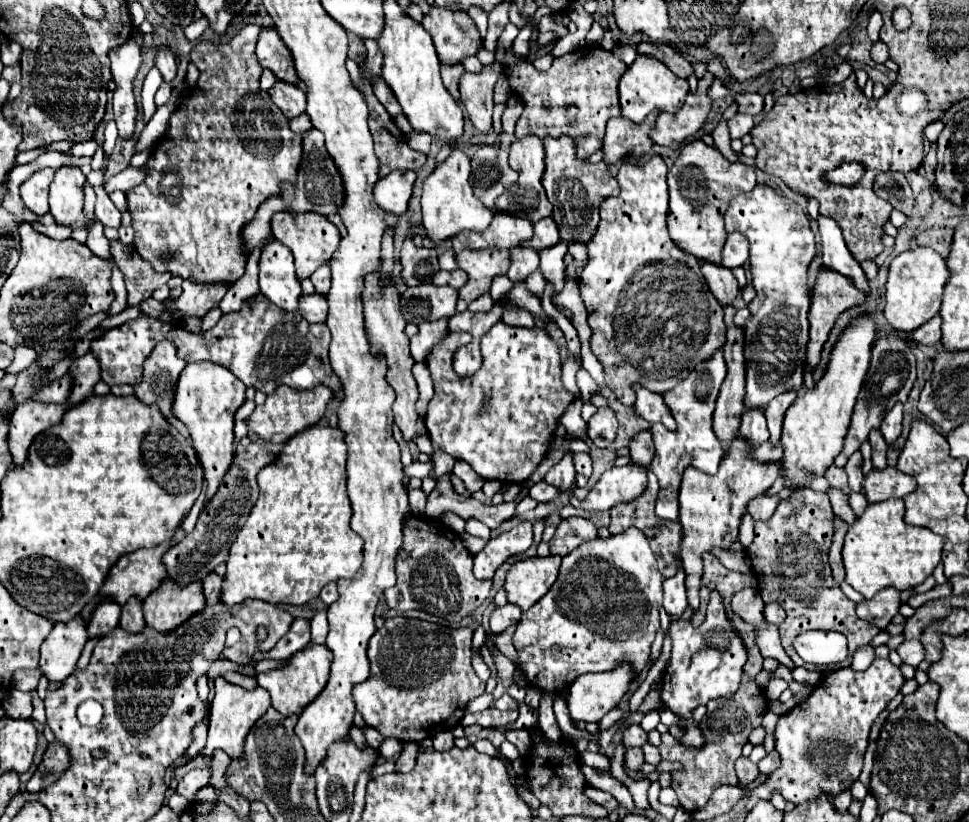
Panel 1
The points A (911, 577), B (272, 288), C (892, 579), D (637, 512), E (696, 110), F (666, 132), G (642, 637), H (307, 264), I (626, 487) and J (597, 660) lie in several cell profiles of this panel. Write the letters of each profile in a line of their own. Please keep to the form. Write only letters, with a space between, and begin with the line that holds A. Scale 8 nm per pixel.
A C
B
D
E F
G J
H
I

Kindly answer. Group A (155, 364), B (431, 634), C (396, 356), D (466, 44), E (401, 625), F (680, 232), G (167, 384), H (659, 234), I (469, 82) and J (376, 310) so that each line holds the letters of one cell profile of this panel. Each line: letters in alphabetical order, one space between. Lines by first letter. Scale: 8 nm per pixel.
A G
B E
C J
D
F
H
I

